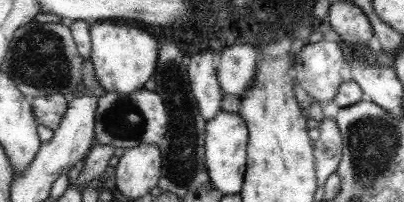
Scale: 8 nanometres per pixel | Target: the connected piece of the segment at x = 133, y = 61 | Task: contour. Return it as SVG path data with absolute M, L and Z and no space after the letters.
M92 22L90 25L92 40L92 51L90 61L93 63L97 78L101 86L108 92L119 92L119 94L131 94L145 89L145 84L154 77L158 68L158 56L160 44L153 35L138 27L127 27L121 23Z

